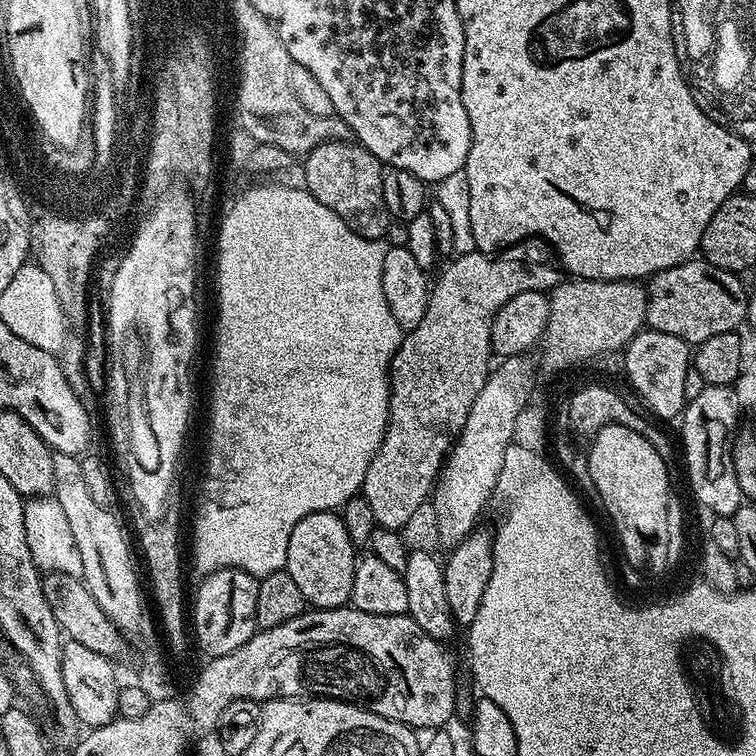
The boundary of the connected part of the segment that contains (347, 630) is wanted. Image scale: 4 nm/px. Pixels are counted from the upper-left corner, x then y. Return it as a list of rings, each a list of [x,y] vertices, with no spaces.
[[[351,604],[327,609],[330,612],[336,612],[336,640],[358,644],[366,648],[368,652],[372,652],[390,672],[398,670],[397,674],[392,676],[396,680],[396,685],[390,685],[386,693],[371,701],[370,707],[373,712],[388,721],[396,721],[414,730],[421,730],[420,728],[436,730],[447,725],[445,723],[451,718],[456,708],[456,676],[454,662],[441,641],[426,634],[422,626],[414,622],[408,613],[402,615],[371,614],[358,610]]]

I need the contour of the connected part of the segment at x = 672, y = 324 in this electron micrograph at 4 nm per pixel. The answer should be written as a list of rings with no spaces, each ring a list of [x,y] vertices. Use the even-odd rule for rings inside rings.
[[[693,258],[657,272],[647,281],[648,305],[644,319],[648,328],[674,334],[695,346],[714,334],[737,331],[748,318],[748,288],[741,277],[722,270],[703,258]]]

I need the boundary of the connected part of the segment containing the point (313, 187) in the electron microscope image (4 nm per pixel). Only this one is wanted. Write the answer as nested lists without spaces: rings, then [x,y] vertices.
[[[328,140],[303,157],[303,187],[322,202],[330,206],[342,222],[346,222],[358,234],[371,240],[379,240],[387,234],[390,217],[386,210],[386,198],[382,198],[382,178],[386,168],[380,159],[358,142],[347,140]]]

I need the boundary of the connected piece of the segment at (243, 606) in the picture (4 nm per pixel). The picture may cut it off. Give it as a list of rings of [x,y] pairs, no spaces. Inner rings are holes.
[[[219,568],[203,577],[196,601],[190,604],[190,628],[196,631],[196,644],[211,658],[230,654],[258,631],[256,607],[260,580],[242,568]]]

